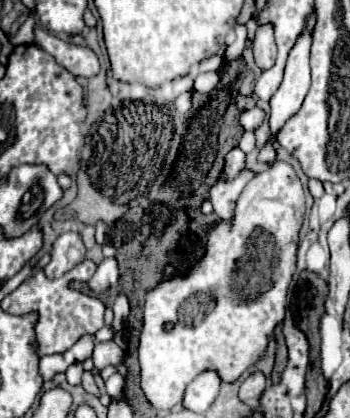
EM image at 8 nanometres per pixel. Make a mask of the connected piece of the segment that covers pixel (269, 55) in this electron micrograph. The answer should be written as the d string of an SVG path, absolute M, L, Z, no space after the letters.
M259 24L255 38L253 38L253 56L259 68L267 70L275 64L275 56L277 56L277 46L275 46L275 38L273 38L273 24Z

